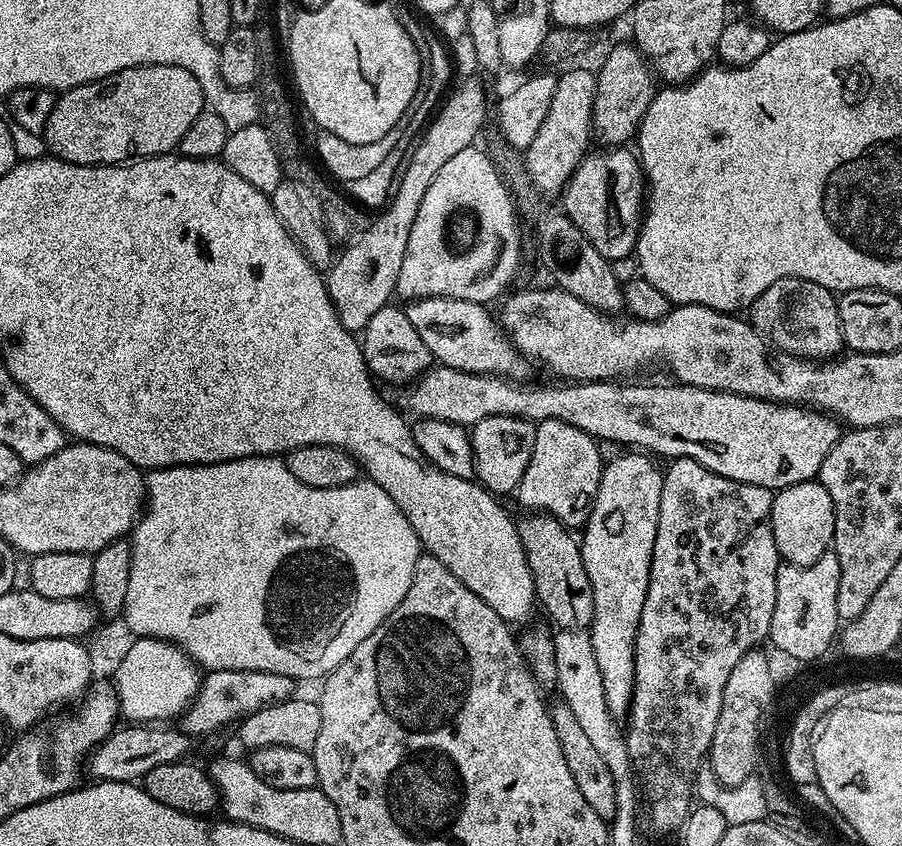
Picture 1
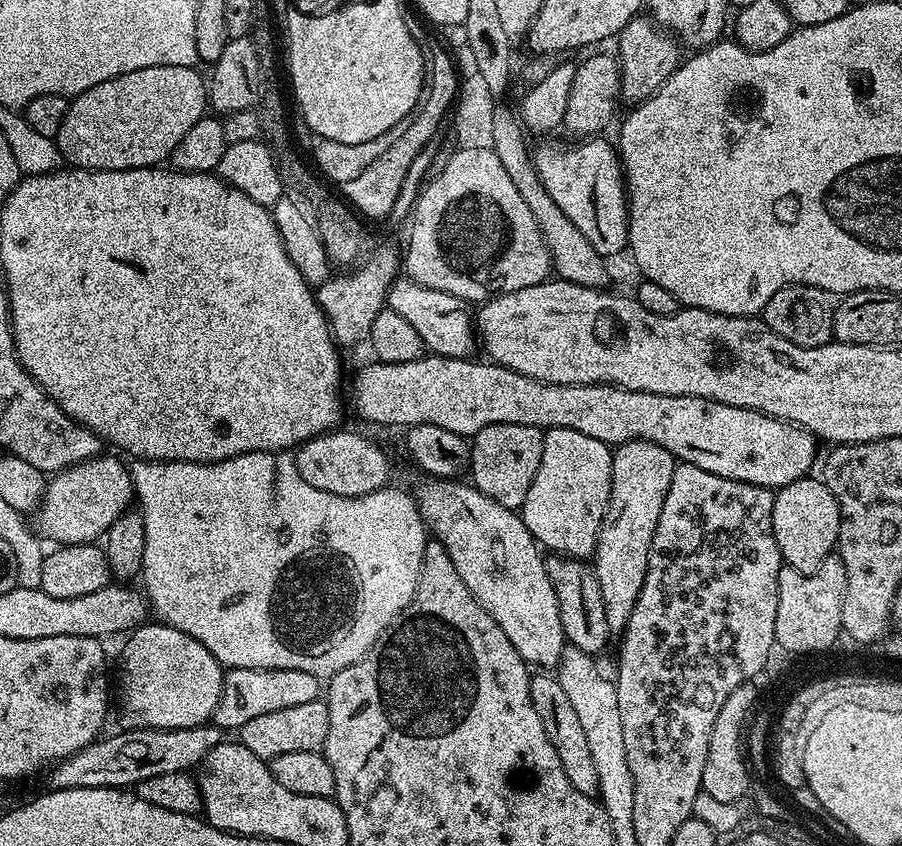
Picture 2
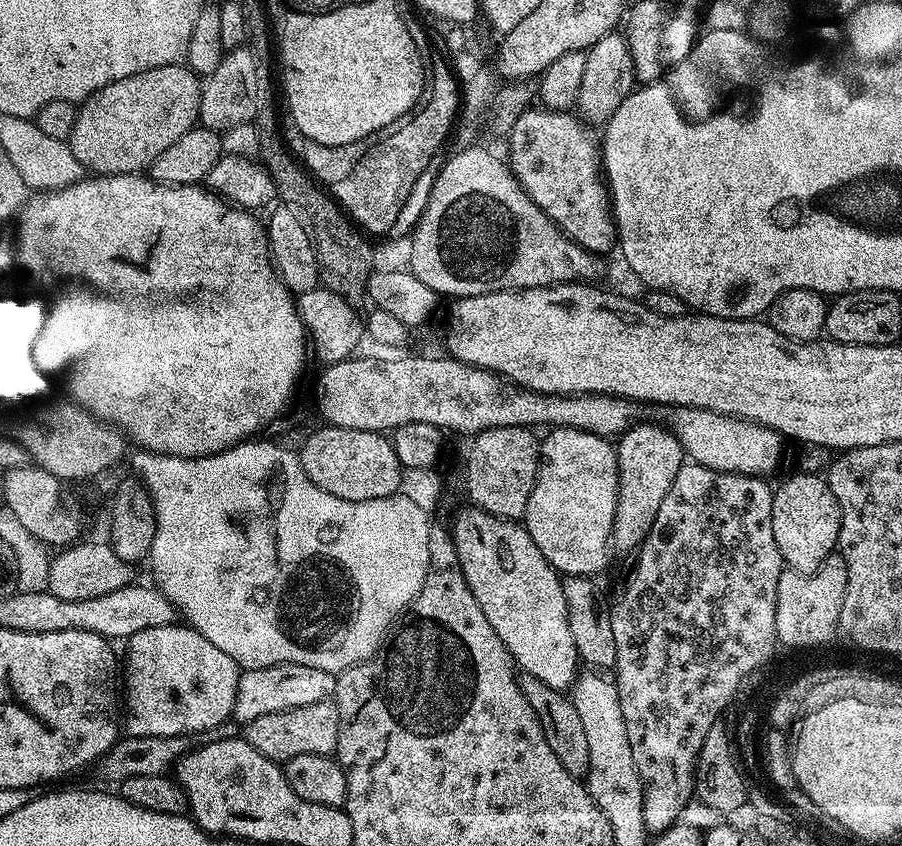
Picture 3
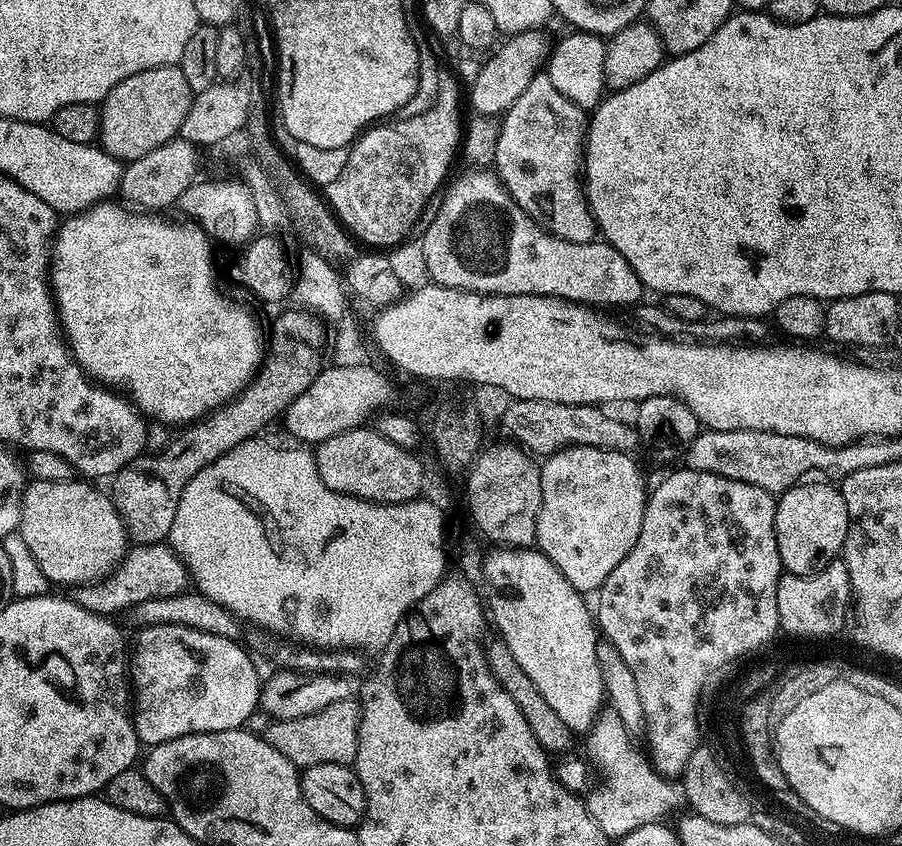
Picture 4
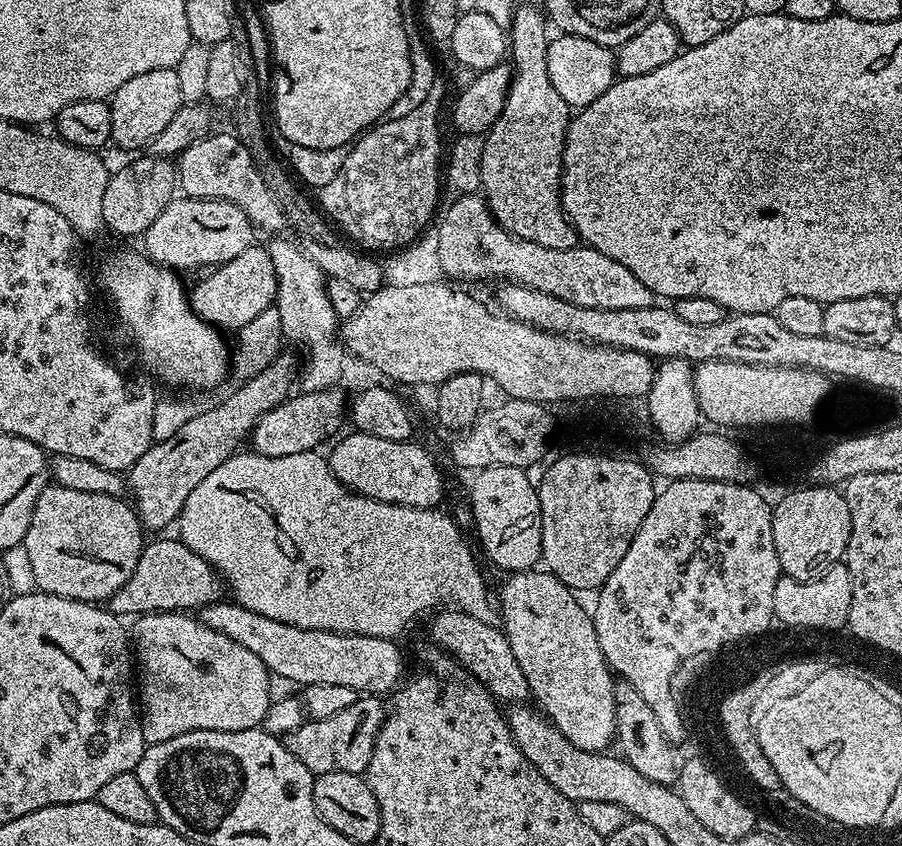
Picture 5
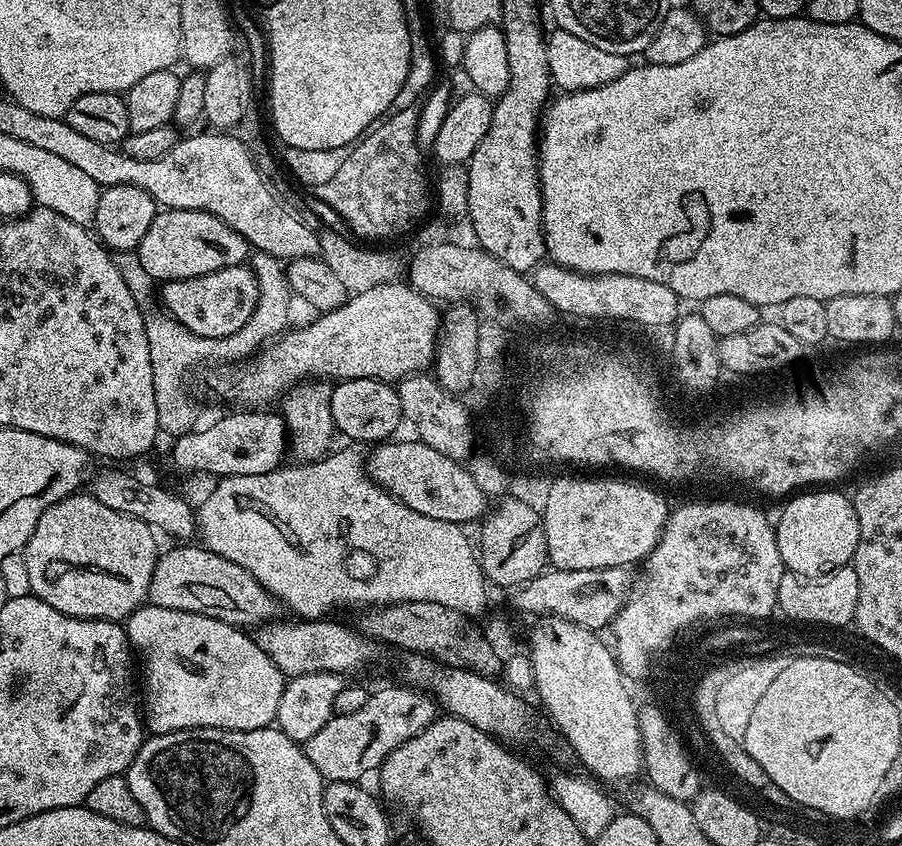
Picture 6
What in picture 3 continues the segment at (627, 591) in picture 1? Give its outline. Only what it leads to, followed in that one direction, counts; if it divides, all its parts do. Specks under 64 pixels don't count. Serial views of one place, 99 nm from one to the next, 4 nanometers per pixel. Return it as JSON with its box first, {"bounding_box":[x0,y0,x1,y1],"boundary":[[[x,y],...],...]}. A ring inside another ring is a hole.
{"bounding_box":[611,424,686,550],"boundary":[[[635,424],[619,437],[615,445],[620,494],[611,538],[615,547],[617,544],[620,548],[631,550],[639,549],[646,534],[650,534],[650,526],[654,526],[654,518],[658,518],[658,506],[662,506],[662,498],[666,498],[670,486],[674,486],[674,478],[686,462],[680,437],[671,427]]]}

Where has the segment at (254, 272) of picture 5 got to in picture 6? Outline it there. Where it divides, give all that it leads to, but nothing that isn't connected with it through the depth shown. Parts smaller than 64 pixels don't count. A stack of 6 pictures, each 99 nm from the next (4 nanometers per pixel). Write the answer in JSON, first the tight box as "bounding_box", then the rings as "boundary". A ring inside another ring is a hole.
{"bounding_box":[158,263,260,338],"boundary":[[[243,263],[194,278],[163,281],[158,296],[164,311],[186,326],[186,330],[194,330],[194,334],[202,338],[226,338],[234,334],[234,330],[246,326],[250,314],[256,309],[260,287],[251,267]]]}

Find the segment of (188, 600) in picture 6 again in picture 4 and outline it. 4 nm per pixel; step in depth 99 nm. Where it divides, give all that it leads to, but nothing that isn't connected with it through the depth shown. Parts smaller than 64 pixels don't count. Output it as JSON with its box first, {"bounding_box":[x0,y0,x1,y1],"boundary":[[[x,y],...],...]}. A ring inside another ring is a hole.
{"bounding_box":[74,543,190,617],"boundary":[[[167,543],[137,544],[127,549],[126,555],[107,574],[84,582],[75,589],[74,599],[78,606],[96,613],[97,616],[115,617],[115,612],[134,608],[150,598],[166,598],[189,587],[190,577],[184,561]]]}

